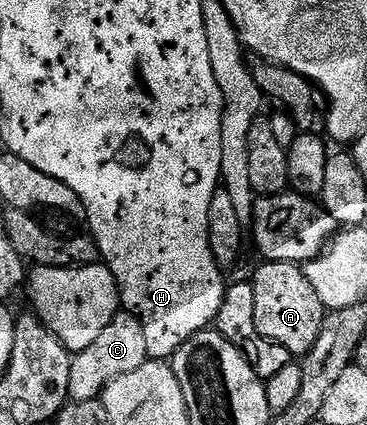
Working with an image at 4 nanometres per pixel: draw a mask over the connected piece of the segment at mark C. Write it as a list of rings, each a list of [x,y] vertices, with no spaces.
[[[119,311],[107,323],[107,327],[87,347],[87,351],[72,354],[71,383],[69,384],[69,401],[95,401],[101,393],[119,375],[127,375],[135,371],[135,367],[143,367],[145,361],[150,360],[147,355],[147,338],[143,336],[143,323],[136,312]]]

